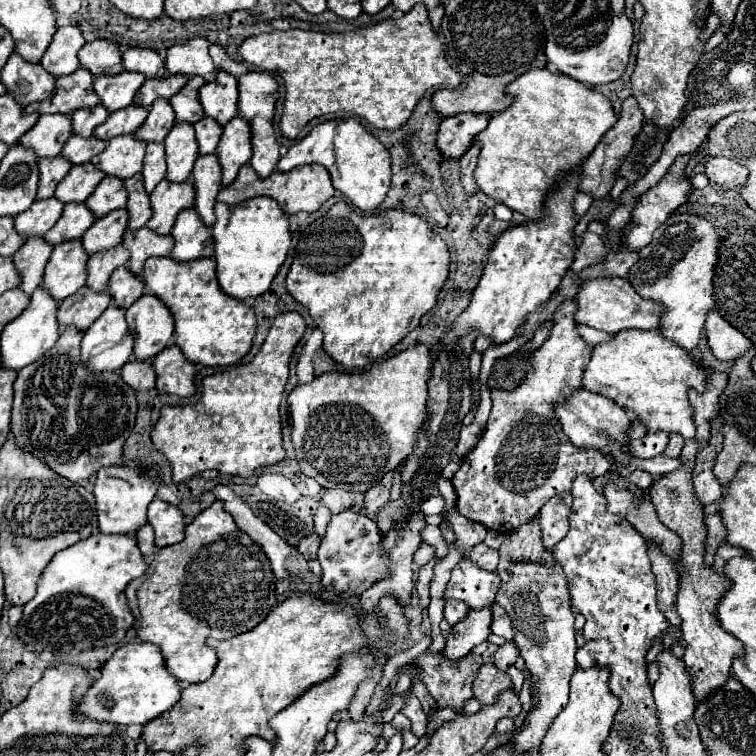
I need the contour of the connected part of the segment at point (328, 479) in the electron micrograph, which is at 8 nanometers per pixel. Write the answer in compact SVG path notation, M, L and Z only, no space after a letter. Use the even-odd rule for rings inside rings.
M415 345L385 361L375 363L363 373L323 373L307 385L297 385L289 397L291 441L301 471L315 479L321 487L337 487L345 491L365 493L385 473L393 471L411 453L415 431L427 421L427 381L429 381L429 349Z

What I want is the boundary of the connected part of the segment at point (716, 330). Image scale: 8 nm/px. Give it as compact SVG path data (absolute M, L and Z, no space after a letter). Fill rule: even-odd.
M711 311L707 315L705 333L709 349L719 361L735 361L753 347L751 341L733 325L729 325L717 311Z

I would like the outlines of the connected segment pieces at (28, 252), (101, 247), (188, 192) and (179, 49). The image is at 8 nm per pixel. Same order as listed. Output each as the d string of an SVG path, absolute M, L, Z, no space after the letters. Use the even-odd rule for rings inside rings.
M31 237L25 241L25 245L13 255L15 269L21 275L19 289L27 295L31 295L43 279L43 271L47 265L47 259L51 255L53 247L45 243L43 237Z
M117 209L109 215L97 219L93 223L93 227L87 229L87 233L81 237L81 243L83 243L83 249L87 251L87 255L117 247L123 239L123 233L127 227L127 217L129 215L125 209Z
M163 179L149 197L151 197L151 213L153 215L147 221L147 229L155 231L159 235L169 235L177 215L183 209L193 207L195 191L189 181L171 183L171 181Z
M191 39L185 45L173 45L167 51L165 67L169 75L185 75L193 77L199 75L205 79L205 83L213 81L217 75L217 67L213 65L209 53L209 41L207 39Z

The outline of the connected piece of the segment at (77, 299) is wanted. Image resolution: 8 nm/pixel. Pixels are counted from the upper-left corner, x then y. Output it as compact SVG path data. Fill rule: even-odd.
M81 287L75 295L67 297L59 311L57 311L57 323L59 327L77 327L81 333L89 329L89 325L101 317L101 313L109 307L111 295L107 291L95 293L87 287Z

